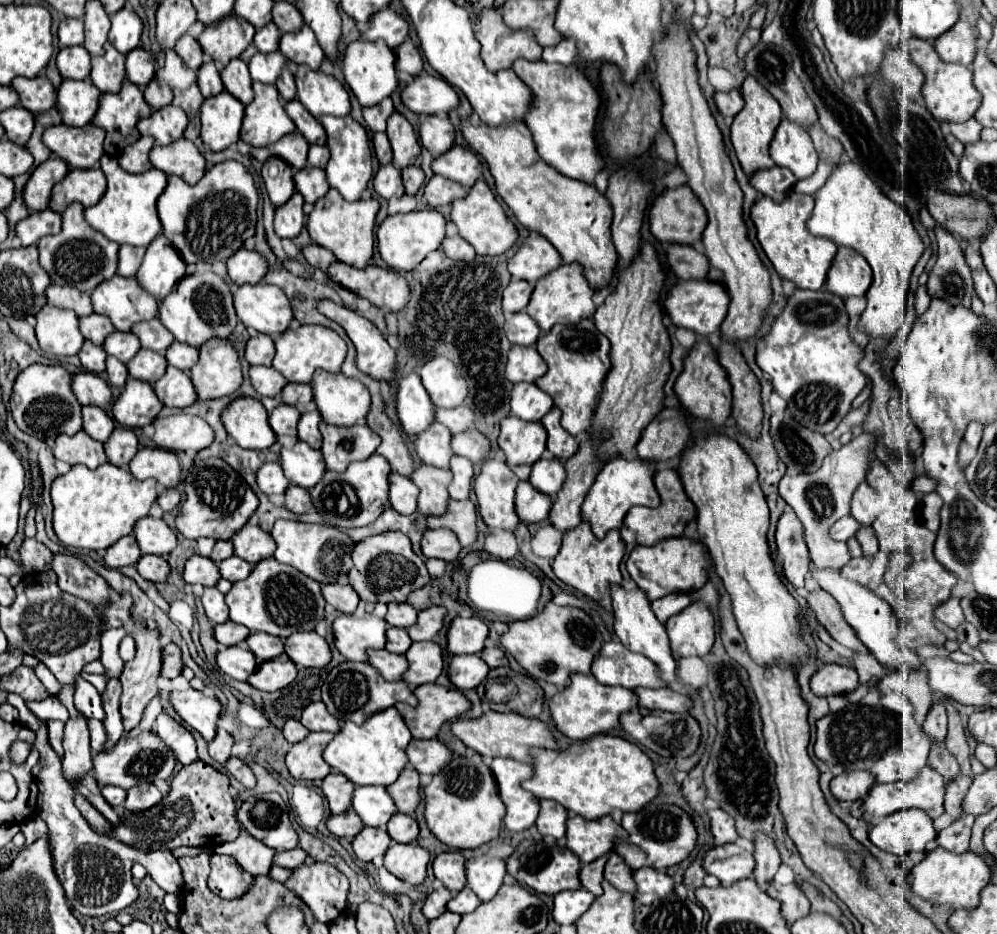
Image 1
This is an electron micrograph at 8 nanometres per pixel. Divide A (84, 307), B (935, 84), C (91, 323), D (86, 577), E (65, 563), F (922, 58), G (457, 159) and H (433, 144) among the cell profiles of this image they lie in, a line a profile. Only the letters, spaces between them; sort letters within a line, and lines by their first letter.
A
B F
C
D E
G
H

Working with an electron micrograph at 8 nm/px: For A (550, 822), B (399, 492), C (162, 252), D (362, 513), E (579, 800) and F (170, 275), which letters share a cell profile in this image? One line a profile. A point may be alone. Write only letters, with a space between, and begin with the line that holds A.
A
B
C F
D
E

